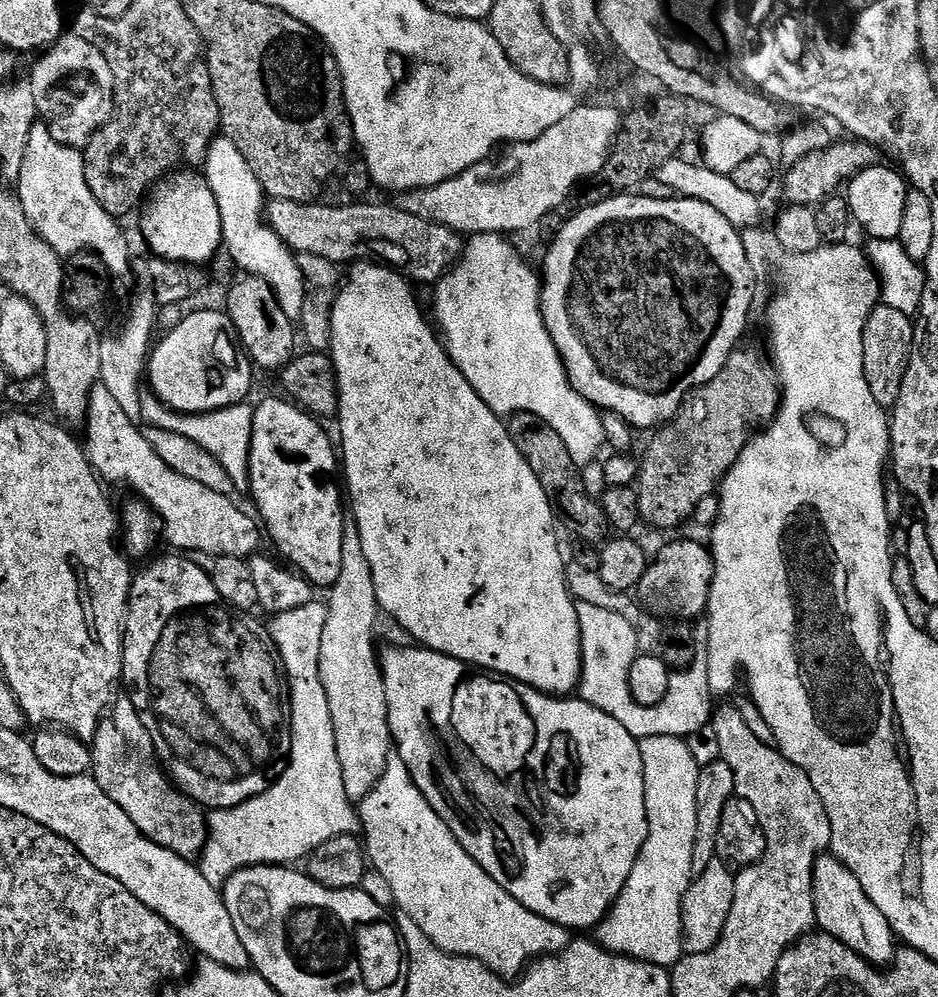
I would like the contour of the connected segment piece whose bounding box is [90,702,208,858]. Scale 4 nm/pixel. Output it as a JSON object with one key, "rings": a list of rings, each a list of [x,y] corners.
{"rings":[[[120,702],[115,710],[110,710],[101,720],[96,731],[95,740],[91,741],[92,770],[91,775],[130,814],[130,822],[138,826],[138,830],[146,838],[150,838],[158,846],[170,850],[174,854],[185,858],[196,858],[204,851],[208,842],[208,822],[201,805],[197,804],[191,796],[184,795],[179,787],[170,779],[167,771],[162,767],[152,741],[153,729],[140,717],[140,713],[132,702]]]}

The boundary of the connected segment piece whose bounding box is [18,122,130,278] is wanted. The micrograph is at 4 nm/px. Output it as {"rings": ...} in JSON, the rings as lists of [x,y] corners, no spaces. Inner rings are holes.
{"rings":[[[38,122],[30,130],[26,162],[22,162],[18,187],[21,204],[34,232],[59,256],[73,258],[80,253],[92,253],[100,257],[109,277],[127,274],[130,257],[126,242],[120,235],[117,217],[110,215],[98,198],[94,198],[86,182],[83,155],[77,149],[56,142],[43,122]]]}

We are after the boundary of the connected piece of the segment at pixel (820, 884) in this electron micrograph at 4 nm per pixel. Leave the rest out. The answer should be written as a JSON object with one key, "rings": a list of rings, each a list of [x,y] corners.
{"rings":[[[822,854],[816,859],[812,875],[814,890],[814,910],[816,911],[816,928],[823,935],[838,938],[850,950],[854,950],[862,959],[873,966],[891,965],[897,951],[898,940],[892,931],[890,922],[870,902],[862,882],[856,875],[831,854]]]}

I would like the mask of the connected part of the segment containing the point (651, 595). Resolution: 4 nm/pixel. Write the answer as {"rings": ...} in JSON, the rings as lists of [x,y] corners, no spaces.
{"rings":[[[676,540],[651,557],[640,579],[640,604],[650,615],[664,616],[660,618],[665,621],[692,622],[695,616],[703,617],[707,613],[715,573],[716,564],[705,545],[703,548],[696,540]]]}

